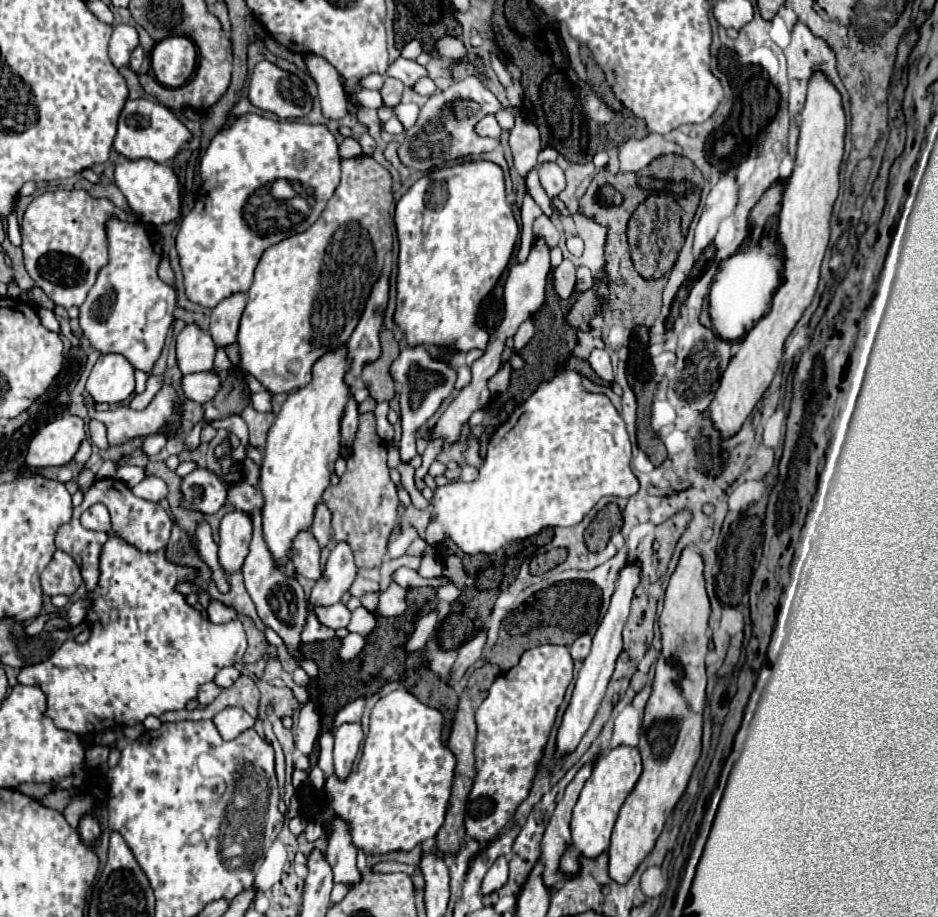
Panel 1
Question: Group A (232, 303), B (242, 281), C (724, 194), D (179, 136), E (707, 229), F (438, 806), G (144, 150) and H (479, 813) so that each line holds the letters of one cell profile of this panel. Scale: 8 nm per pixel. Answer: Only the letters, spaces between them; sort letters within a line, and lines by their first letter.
A
B
C E
D G
F
H

